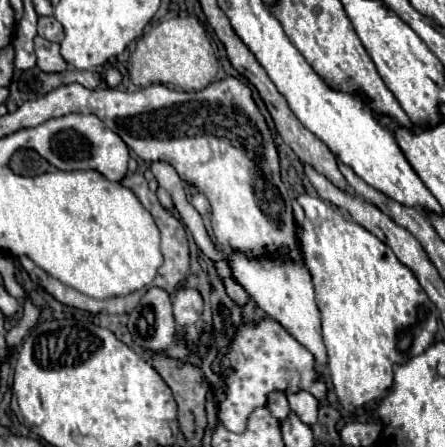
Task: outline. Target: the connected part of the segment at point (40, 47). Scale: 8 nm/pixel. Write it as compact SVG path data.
M37 36L35 54L37 54L37 66L43 72L63 72L67 68L67 62L59 54L59 44L55 44L55 42L49 42L49 40Z

